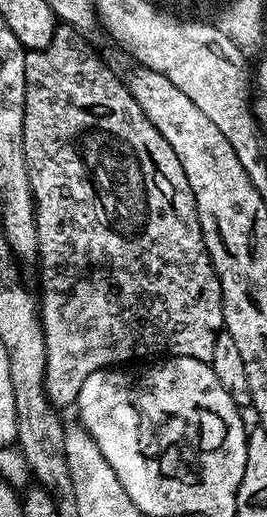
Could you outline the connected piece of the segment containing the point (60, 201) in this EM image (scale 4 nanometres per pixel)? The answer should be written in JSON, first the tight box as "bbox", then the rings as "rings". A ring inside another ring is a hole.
{"bbox":[24,24,224,411],"rings":[[[59,24],[54,30],[50,46],[29,50],[24,59],[24,159],[30,180],[30,194],[34,197],[34,218],[38,228],[37,260],[42,261],[40,316],[46,340],[46,394],[59,411],[65,410],[65,405],[73,406],[77,402],[80,387],[84,379],[92,375],[92,371],[133,362],[137,353],[191,357],[208,363],[212,359],[212,347],[216,347],[216,339],[224,329],[220,279],[206,250],[196,199],[192,195],[192,187],[188,187],[188,175],[184,175],[184,167],[180,167],[180,159],[176,159],[176,151],[172,151],[168,139],[156,131],[148,115],[144,115],[140,103],[136,103],[130,94],[129,84],[123,78],[121,81],[110,70],[109,63],[82,37],[85,36],[71,25]]]}

